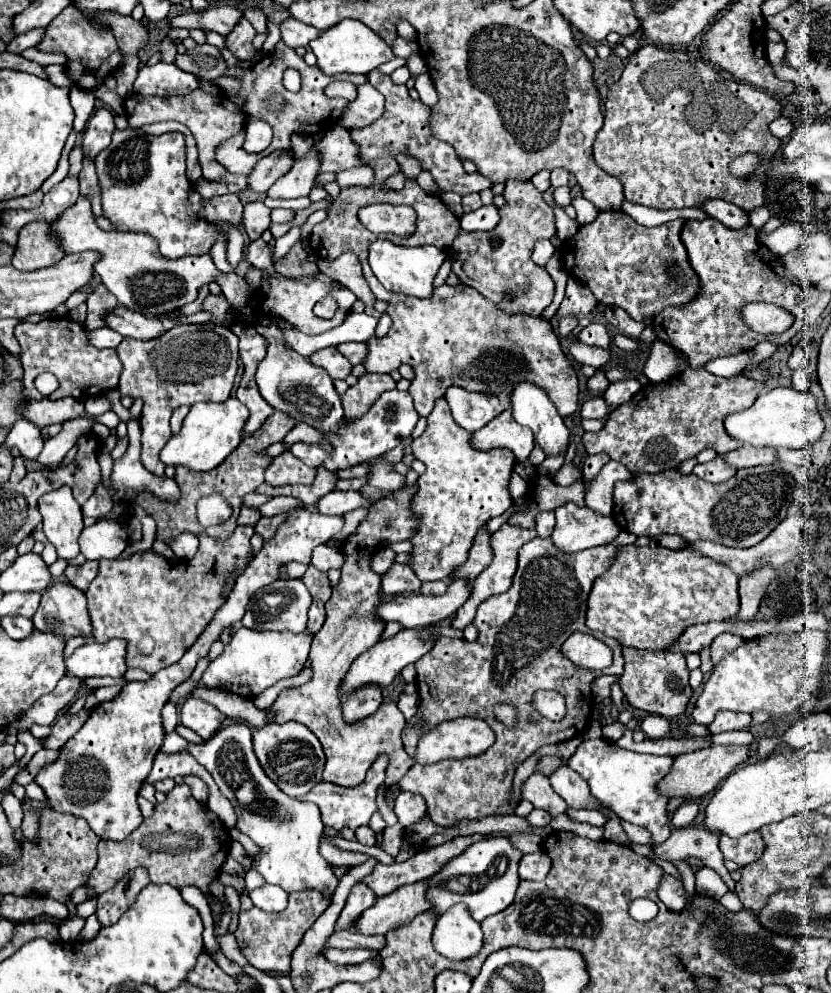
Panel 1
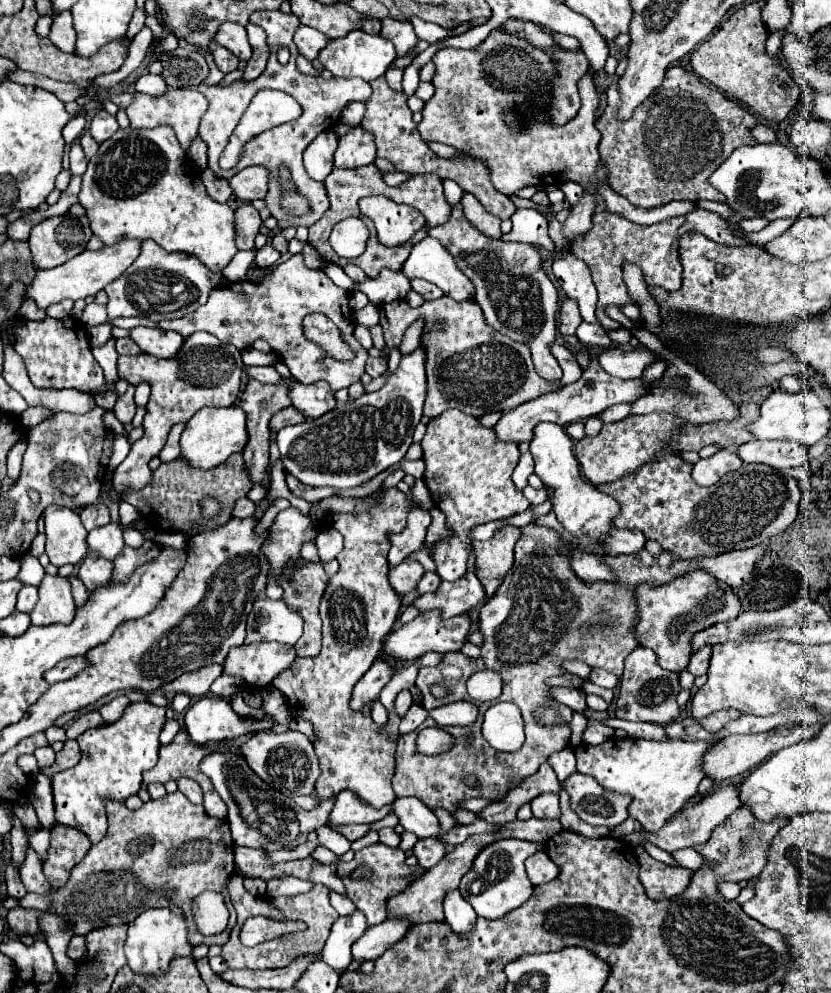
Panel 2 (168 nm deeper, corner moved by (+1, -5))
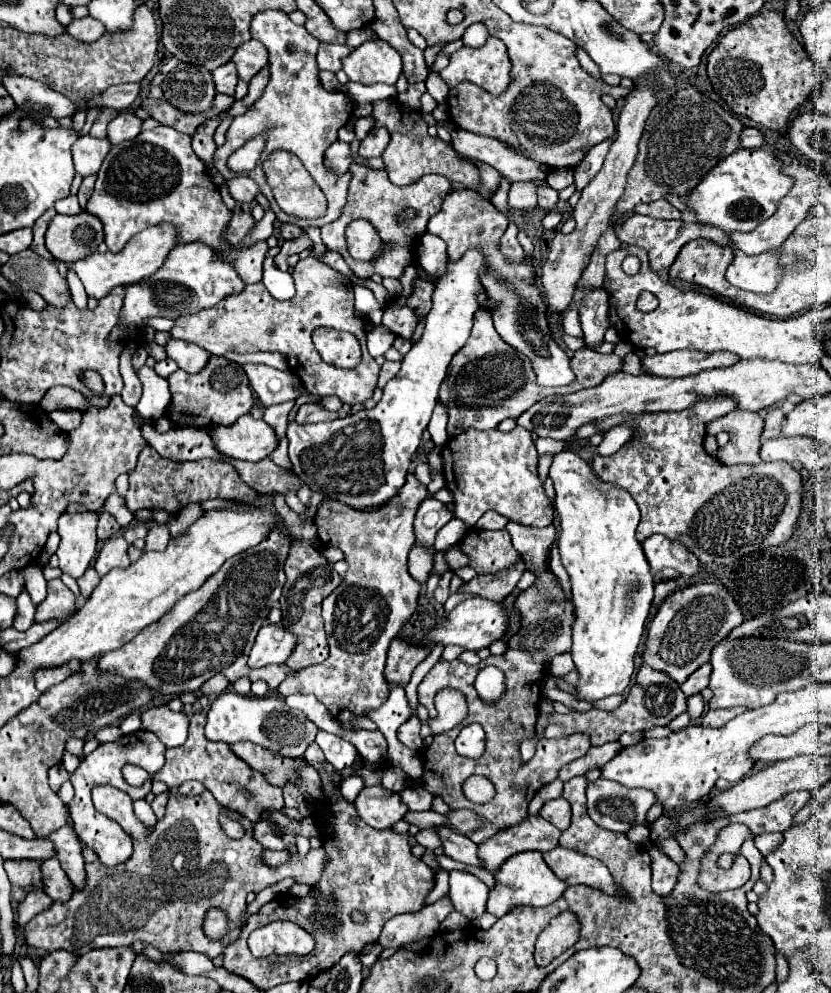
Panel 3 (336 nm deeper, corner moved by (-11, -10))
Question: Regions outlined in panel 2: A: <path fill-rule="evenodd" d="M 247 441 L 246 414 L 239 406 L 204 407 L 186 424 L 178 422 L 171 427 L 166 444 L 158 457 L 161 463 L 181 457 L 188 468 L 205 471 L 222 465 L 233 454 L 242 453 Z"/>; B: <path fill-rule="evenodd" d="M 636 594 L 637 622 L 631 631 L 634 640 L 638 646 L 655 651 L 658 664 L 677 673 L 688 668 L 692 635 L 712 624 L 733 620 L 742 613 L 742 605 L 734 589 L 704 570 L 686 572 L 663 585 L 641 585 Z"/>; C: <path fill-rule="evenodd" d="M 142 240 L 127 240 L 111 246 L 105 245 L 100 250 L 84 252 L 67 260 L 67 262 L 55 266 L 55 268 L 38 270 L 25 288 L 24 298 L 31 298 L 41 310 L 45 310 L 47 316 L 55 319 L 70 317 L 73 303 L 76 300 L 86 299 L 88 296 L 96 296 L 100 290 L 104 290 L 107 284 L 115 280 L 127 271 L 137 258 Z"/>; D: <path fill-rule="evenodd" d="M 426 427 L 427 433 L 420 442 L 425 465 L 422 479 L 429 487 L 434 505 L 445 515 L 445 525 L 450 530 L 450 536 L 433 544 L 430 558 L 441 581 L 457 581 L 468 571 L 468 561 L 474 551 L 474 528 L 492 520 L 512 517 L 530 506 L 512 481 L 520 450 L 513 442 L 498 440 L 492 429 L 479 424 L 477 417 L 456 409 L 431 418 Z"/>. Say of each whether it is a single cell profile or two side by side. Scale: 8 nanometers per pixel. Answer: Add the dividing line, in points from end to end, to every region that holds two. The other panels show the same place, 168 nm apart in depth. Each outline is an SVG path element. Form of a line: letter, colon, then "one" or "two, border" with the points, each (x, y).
A: two, border (185, 424), (179, 437), (180, 456)
B: one
C: two, border (73, 301), (66, 298), (55, 302), (45, 310)
D: one

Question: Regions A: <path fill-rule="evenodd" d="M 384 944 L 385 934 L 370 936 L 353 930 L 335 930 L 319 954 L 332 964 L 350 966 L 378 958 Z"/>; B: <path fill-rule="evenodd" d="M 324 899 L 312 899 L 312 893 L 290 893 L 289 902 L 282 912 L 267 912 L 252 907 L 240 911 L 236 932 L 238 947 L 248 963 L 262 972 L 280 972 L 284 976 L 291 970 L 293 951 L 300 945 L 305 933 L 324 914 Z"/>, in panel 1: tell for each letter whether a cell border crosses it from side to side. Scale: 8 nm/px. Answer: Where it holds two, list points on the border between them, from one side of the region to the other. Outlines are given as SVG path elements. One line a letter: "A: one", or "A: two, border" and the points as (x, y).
A: two, border (378, 952), (368, 948), (342, 949), (332, 947), (328, 948), (323, 953), (323, 956)
B: one

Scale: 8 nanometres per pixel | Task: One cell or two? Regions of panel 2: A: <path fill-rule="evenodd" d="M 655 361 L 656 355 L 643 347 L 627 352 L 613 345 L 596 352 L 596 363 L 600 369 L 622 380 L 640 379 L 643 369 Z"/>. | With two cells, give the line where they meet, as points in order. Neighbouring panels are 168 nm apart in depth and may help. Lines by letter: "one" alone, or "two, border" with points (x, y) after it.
A: one

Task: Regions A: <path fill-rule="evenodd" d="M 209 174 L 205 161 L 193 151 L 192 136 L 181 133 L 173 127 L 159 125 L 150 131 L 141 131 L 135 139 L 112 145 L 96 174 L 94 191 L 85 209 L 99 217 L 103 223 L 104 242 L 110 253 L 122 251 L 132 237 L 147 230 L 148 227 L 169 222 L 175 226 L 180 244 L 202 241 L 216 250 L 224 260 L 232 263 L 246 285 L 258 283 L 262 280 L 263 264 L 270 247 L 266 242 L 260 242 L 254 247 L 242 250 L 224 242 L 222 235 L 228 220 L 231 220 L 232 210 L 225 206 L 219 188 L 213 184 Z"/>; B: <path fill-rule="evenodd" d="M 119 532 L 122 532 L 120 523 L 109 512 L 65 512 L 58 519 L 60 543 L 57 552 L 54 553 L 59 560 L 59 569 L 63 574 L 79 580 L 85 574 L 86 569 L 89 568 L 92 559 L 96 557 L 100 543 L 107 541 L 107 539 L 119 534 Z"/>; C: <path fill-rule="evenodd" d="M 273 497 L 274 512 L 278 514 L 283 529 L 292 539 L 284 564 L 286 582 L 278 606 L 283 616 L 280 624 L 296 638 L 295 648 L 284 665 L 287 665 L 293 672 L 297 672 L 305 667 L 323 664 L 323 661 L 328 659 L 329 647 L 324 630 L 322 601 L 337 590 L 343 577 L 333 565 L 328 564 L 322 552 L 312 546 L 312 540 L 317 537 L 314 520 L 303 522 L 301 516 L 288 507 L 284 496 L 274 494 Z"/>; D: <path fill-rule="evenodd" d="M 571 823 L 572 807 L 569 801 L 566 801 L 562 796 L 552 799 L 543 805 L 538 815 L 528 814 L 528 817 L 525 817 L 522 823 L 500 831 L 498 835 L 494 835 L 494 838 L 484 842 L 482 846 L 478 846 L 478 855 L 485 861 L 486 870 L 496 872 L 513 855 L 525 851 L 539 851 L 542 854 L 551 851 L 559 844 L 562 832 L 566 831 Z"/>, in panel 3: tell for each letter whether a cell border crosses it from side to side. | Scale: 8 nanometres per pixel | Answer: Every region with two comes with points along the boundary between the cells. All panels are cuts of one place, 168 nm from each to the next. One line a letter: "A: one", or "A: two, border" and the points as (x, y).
A: one
B: two, border (100, 512), (95, 527), (95, 534), (99, 543)
C: one
D: two, border (538, 815), (540, 814), (554, 824), (561, 832)

